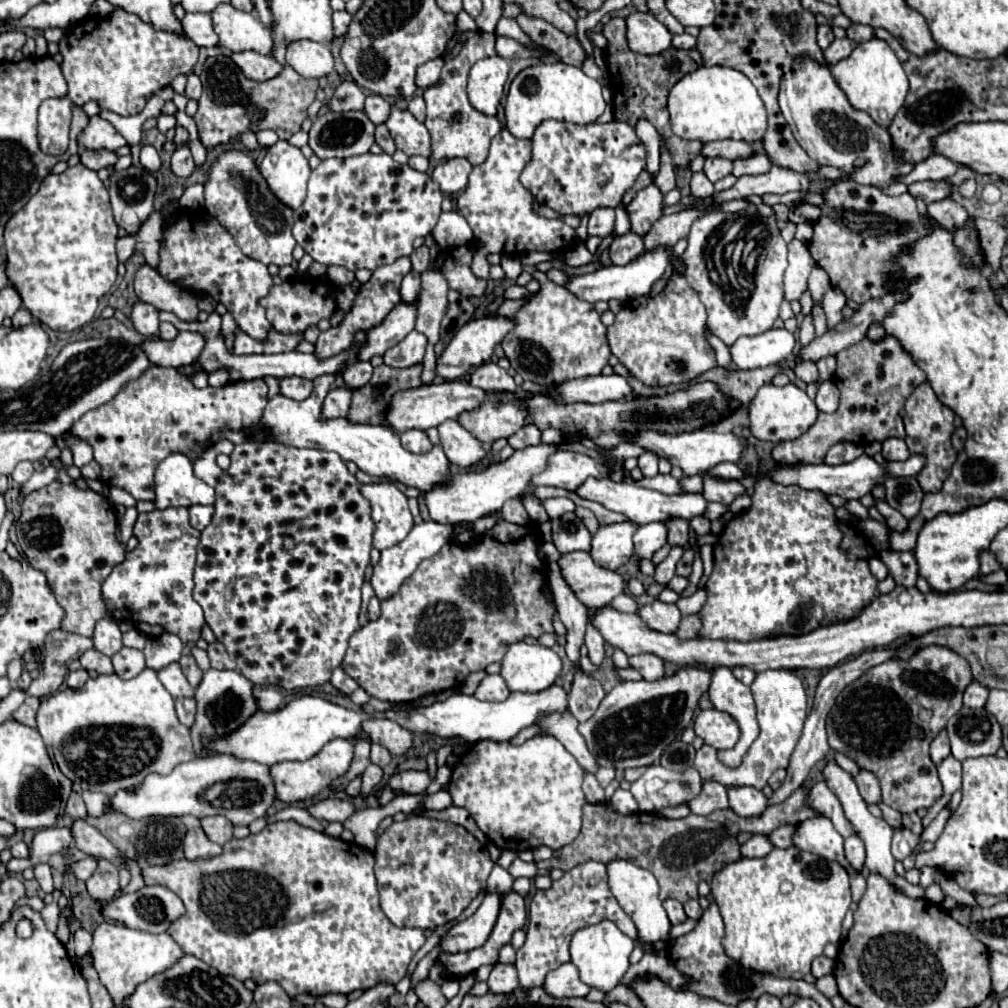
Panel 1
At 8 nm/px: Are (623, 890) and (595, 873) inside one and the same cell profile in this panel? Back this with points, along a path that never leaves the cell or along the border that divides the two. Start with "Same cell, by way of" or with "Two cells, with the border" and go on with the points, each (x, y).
Two cells, with the border (606, 865), (608, 886), (611, 888), (612, 894), (622, 907), (622, 910), (634, 921), (638, 929), (639, 938)

